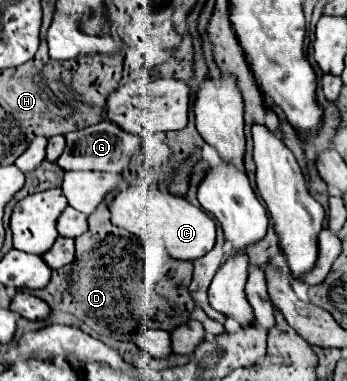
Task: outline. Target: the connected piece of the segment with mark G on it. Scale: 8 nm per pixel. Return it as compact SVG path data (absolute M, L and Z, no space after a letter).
M100 121L96 125L90 125L86 129L74 131L66 135L66 147L62 155L56 159L56 165L64 171L108 171L108 173L120 173L140 151L140 137L124 133L122 129L116 129L116 125L108 121Z

